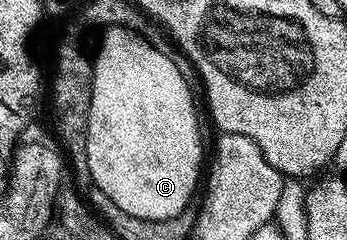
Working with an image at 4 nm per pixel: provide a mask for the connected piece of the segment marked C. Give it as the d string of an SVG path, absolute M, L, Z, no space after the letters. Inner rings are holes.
M112 25L103 33L106 34L98 45L98 54L95 52L92 57L90 122L86 132L90 177L120 211L136 219L167 221L183 216L204 173L202 133L198 130L194 93L177 63L156 46L149 45L141 32L125 25Z

